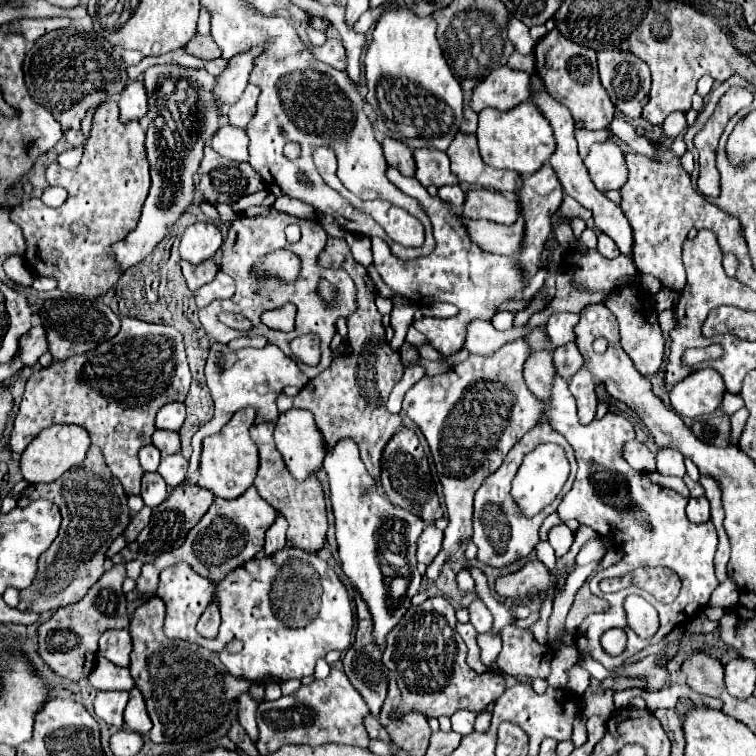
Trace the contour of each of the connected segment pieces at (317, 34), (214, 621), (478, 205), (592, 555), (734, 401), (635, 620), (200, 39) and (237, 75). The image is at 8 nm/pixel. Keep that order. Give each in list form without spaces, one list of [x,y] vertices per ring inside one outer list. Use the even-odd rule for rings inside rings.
[[[307,14],[307,36],[309,36],[309,40],[311,40],[311,44],[315,44],[315,46],[321,46],[323,42],[325,42],[325,32],[323,30],[315,30],[313,26],[311,26],[311,14]]]
[[[211,602],[209,606],[209,618],[201,618],[197,624],[197,632],[205,638],[215,638],[217,636],[217,628],[221,624],[221,616],[219,616],[219,606],[215,602]]]
[[[481,188],[481,190],[469,190],[467,192],[463,212],[471,220],[485,218],[485,220],[509,226],[519,218],[521,208],[519,208],[517,200],[509,200],[495,190],[483,190]]]
[[[599,536],[597,540],[590,540],[585,548],[581,548],[581,551],[577,554],[577,564],[589,564],[593,560],[599,560],[603,554],[605,554],[605,548],[603,548]]]
[[[727,392],[727,394],[725,394],[723,404],[721,404],[721,408],[723,408],[723,412],[725,412],[725,414],[733,414],[733,412],[741,410],[743,406],[745,406],[745,402],[743,402],[741,394],[731,394],[731,392]]]
[[[631,594],[625,598],[623,602],[625,608],[625,618],[627,618],[627,626],[643,640],[651,638],[657,628],[659,628],[659,616],[657,610],[641,596]]]
[[[197,34],[189,44],[187,44],[187,54],[195,56],[195,58],[201,58],[201,60],[215,60],[221,56],[221,50],[219,46],[213,42],[211,36],[201,36]]]
[[[253,46],[245,52],[235,54],[229,60],[229,66],[225,68],[225,72],[221,76],[217,76],[217,98],[221,100],[225,112],[227,112],[229,104],[237,102],[237,98],[245,90],[253,62],[257,56],[261,56],[263,50],[265,50],[265,46]]]

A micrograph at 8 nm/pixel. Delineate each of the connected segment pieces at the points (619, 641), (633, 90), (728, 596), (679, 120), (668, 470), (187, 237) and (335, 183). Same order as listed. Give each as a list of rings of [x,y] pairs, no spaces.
[[[613,628],[613,630],[605,632],[605,636],[601,638],[601,644],[603,644],[605,652],[609,652],[611,656],[617,656],[625,650],[625,632],[619,628]]]
[[[603,50],[597,54],[597,60],[599,60],[599,78],[611,102],[617,106],[617,110],[623,112],[623,116],[627,116],[629,120],[637,120],[641,116],[643,106],[649,100],[649,84],[651,84],[649,66],[631,52],[621,50]]]
[[[725,580],[713,592],[713,600],[709,604],[713,604],[713,606],[725,606],[725,608],[735,608],[737,600],[739,600],[739,588],[737,588],[737,584],[733,584],[733,580]]]
[[[683,112],[669,114],[661,124],[661,130],[663,130],[665,138],[677,138],[677,136],[681,136],[685,132],[685,128],[687,128],[687,122],[685,122]]]
[[[661,448],[657,454],[657,472],[663,476],[685,476],[685,462],[679,452],[671,448]]]
[[[195,222],[191,224],[181,238],[181,258],[189,264],[201,264],[207,258],[213,258],[221,246],[221,232],[215,224]]]
[[[319,146],[313,150],[313,160],[315,160],[315,166],[321,174],[321,178],[333,188],[337,190],[343,198],[347,198],[351,202],[351,192],[341,184],[341,180],[337,178],[337,156],[335,156],[335,150],[331,146]]]

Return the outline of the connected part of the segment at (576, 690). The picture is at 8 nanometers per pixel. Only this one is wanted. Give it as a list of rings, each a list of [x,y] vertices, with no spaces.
[[[573,668],[571,670],[571,678],[569,678],[569,684],[567,684],[567,690],[569,692],[573,692],[575,696],[581,696],[583,694],[583,690],[585,690],[585,686],[589,684],[589,674],[587,672],[583,672],[583,674],[577,674],[579,670],[583,670],[583,668]]]

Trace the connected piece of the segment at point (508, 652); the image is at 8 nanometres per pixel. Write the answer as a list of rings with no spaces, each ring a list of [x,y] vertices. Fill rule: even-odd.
[[[499,630],[503,650],[497,658],[497,668],[507,676],[547,678],[551,672],[553,650],[535,642],[529,630]]]

